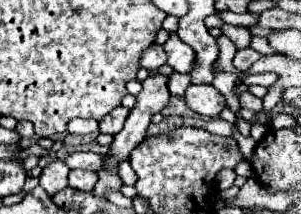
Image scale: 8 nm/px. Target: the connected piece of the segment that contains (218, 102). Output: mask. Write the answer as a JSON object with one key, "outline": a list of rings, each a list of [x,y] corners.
{"outline":[[[190,85],[186,89],[186,105],[204,115],[204,117],[218,117],[220,111],[226,107],[224,95],[214,87],[214,85]]]}

